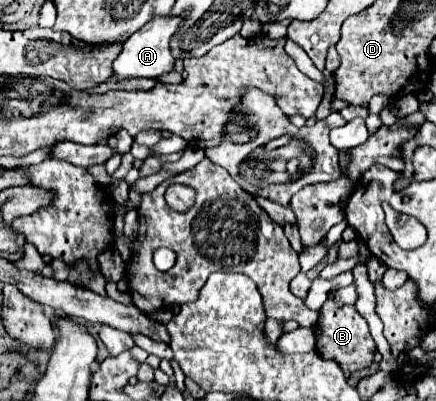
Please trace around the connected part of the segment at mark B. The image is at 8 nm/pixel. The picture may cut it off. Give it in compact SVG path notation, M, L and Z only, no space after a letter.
M328 299L324 303L324 307L320 309L318 323L322 325L322 335L316 339L316 347L318 347L320 357L338 361L338 365L344 371L348 371L348 373L366 369L372 363L374 351L376 351L376 343L374 343L374 339L370 335L370 329L368 329L366 319L360 317L360 313L356 311L354 305L338 307L332 299Z

